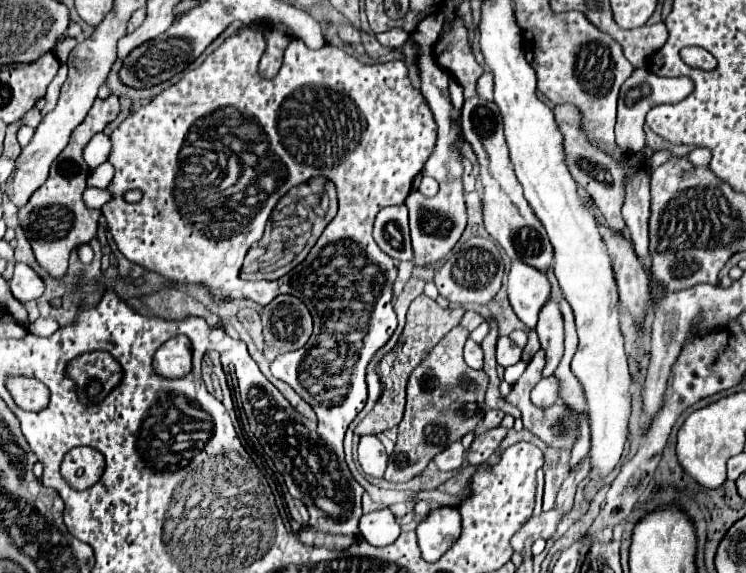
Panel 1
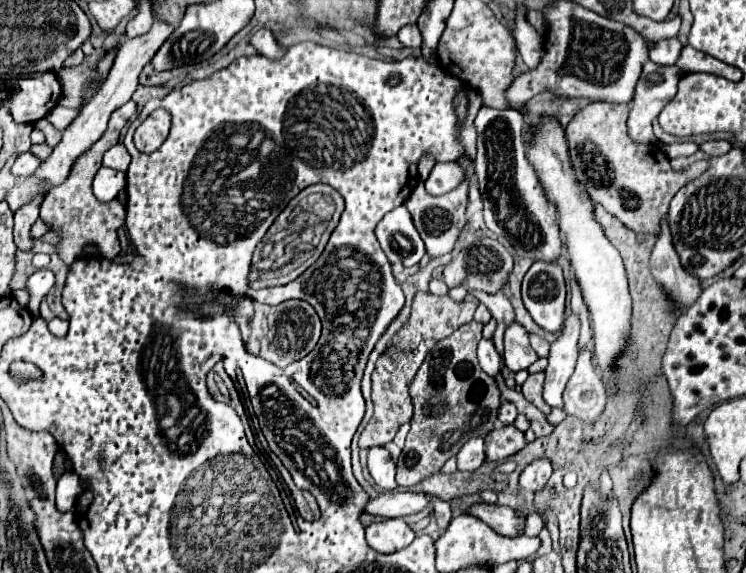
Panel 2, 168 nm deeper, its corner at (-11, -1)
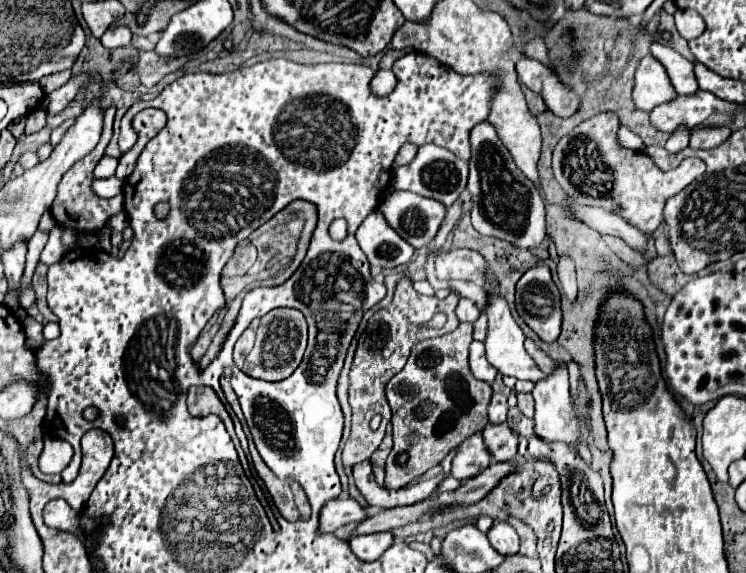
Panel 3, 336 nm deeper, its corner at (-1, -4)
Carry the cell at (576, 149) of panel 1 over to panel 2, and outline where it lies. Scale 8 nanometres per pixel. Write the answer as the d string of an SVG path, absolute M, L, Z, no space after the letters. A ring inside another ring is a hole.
M594 102L572 118L566 128L572 168L592 202L602 204L634 232L660 234L660 222L668 216L670 198L674 198L682 186L702 176L708 170L708 160L698 160L674 172L658 144L638 144L628 136L628 110L628 104Z

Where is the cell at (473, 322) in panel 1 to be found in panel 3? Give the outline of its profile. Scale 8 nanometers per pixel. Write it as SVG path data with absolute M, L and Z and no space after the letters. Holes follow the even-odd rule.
M460 299L458 309L456 309L456 315L458 315L458 319L460 319L460 321L474 323L474 321L478 319L480 311L478 311L478 307L476 307L476 305L474 305L470 299Z

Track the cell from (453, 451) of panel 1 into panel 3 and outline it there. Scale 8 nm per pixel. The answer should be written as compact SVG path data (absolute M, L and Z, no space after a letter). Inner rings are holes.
M474 433L456 449L456 455L452 459L452 477L464 481L468 477L474 477L488 465L490 465L490 453L482 441L482 435Z

